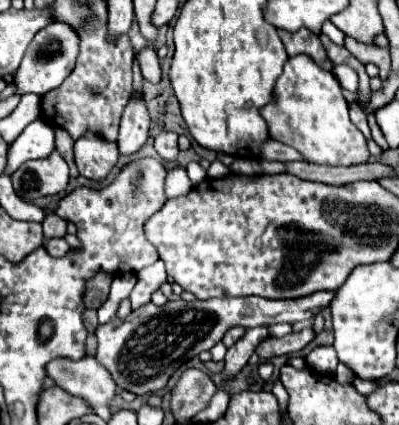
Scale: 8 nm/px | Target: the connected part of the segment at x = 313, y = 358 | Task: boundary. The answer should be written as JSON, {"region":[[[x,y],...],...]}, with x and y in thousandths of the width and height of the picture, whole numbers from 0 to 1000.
{"region":[[[792,814],[772,838],[767,838],[772,861],[792,875],[792,880],[812,880],[812,885],[837,885],[842,880],[842,856],[847,856],[847,838],[837,814]]]}

